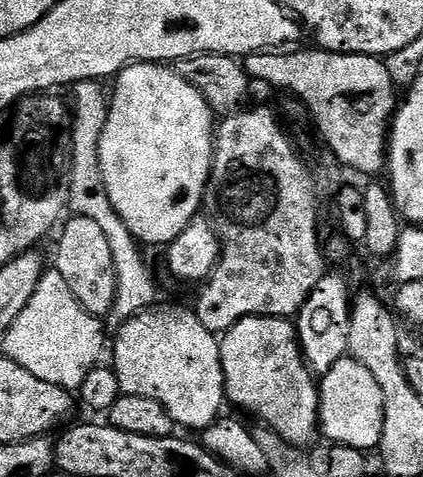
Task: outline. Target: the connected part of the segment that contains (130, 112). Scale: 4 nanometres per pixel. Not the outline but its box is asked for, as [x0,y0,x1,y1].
[99,63,215,246]

